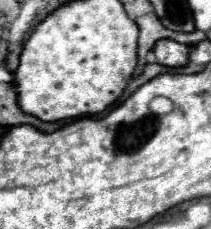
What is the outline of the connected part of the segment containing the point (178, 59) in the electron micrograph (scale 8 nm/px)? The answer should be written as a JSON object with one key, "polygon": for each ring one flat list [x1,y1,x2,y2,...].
{"polygon":[[157,40,157,44,153,46,153,52,155,52,159,64,169,66,169,68,177,68,177,66,187,64,189,46,175,42,175,40]]}

